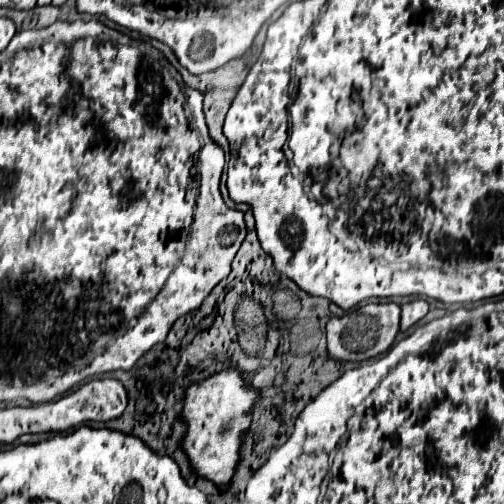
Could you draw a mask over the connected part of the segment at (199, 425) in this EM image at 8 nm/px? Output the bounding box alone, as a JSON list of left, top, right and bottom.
[181,366,259,492]

